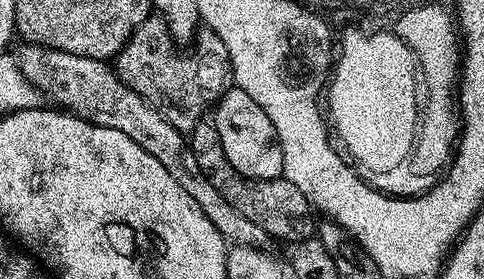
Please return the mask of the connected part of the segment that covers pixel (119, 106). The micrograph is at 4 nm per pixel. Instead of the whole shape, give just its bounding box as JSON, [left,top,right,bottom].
[18,44,270,249]

